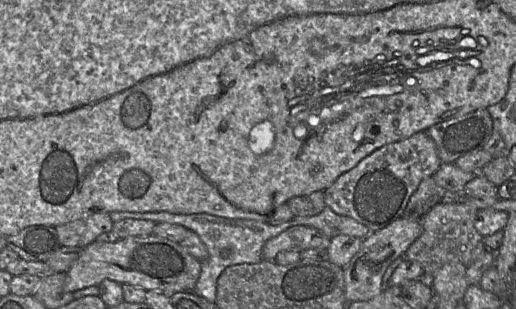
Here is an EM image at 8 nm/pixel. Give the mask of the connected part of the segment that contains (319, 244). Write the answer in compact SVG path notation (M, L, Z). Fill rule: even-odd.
M304 225L293 226L265 242L262 258L274 261L276 256L284 251L301 252L311 248L327 249L331 239L316 228Z

